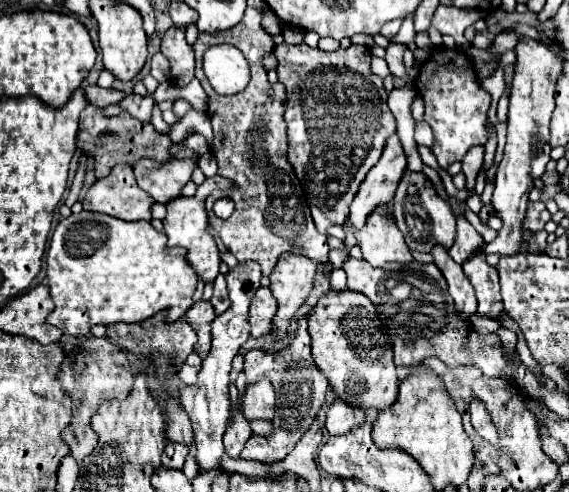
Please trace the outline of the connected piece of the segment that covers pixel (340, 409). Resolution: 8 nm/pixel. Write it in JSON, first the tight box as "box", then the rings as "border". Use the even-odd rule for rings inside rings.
{"box":[325,399,365,435],"border":[[[335,399],[329,405],[325,427],[327,427],[327,431],[331,435],[345,435],[349,429],[353,429],[355,425],[363,423],[363,419],[365,419],[365,411],[363,409],[349,407],[345,401]]]}

